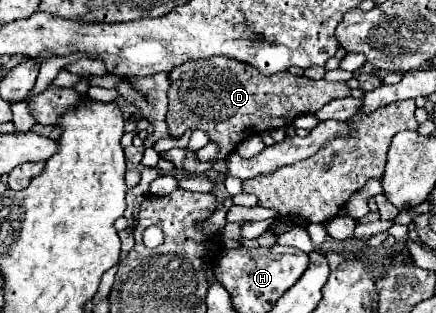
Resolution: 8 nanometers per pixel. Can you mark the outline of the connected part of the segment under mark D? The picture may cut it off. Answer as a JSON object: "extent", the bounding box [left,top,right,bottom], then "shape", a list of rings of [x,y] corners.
{"extent":[166,59,350,159],"shape":[[[198,59],[184,63],[170,73],[166,123],[170,133],[176,137],[184,135],[186,129],[204,129],[210,135],[210,141],[220,145],[218,159],[224,159],[246,137],[276,127],[288,127],[294,117],[314,113],[338,97],[350,97],[350,87],[344,81],[312,81],[308,77],[290,75],[288,71],[266,77],[252,65],[236,59]]]}

